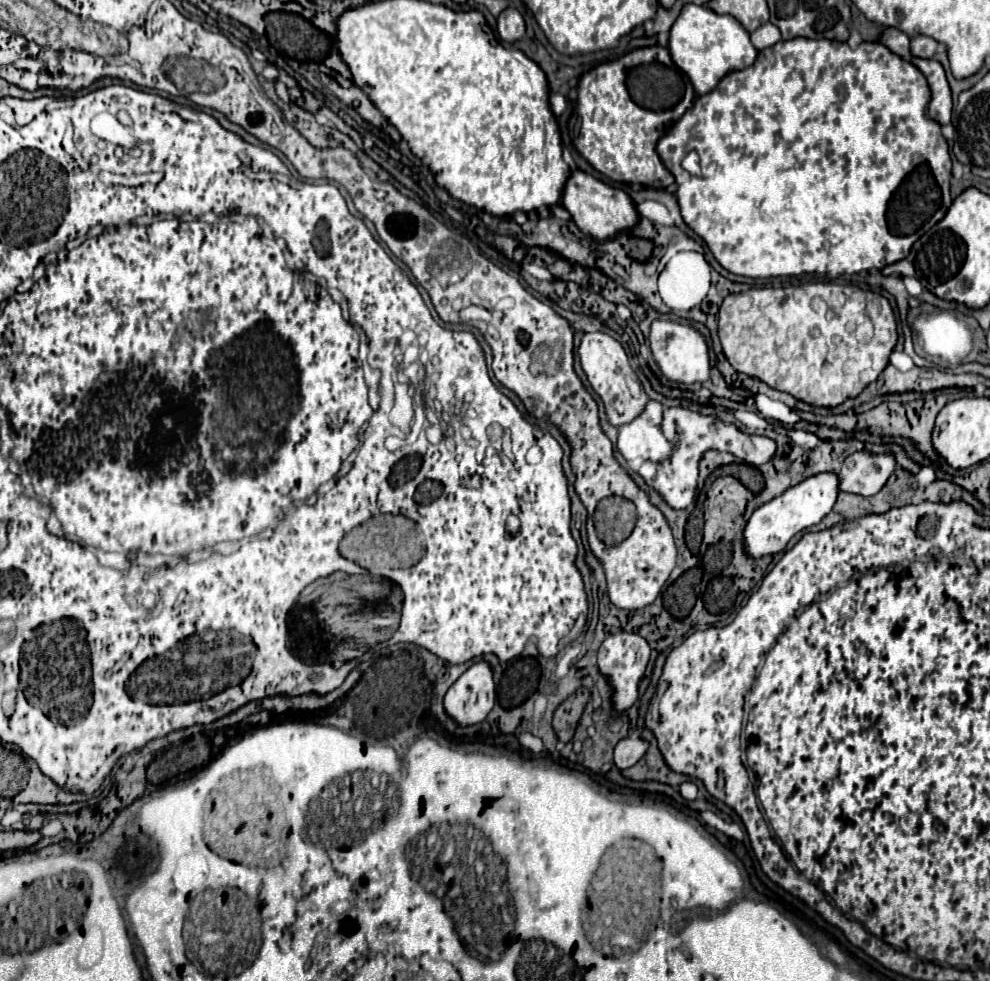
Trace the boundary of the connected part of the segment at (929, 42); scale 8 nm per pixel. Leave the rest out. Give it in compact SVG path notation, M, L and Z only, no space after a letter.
M916 36L912 38L912 54L920 58L932 58L938 48L938 42L930 36Z

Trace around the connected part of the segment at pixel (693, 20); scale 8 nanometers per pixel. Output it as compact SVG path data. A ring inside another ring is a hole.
M684 4L680 16L670 28L668 50L674 64L688 74L694 90L698 94L706 94L716 88L718 80L732 70L746 68L754 62L758 50L750 42L750 34L732 20L732 16L720 16L706 6Z

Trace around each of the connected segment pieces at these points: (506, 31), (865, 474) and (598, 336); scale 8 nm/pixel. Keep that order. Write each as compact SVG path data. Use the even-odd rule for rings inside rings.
M506 8L498 16L498 34L504 42L516 42L524 36L524 18L516 8Z
M858 450L844 460L838 472L840 490L860 496L874 496L888 484L894 470L896 458L892 452L872 454L866 450Z
M604 332L584 334L582 344L578 348L578 354L580 354L582 368L584 368L590 384L592 384L592 388L596 390L596 394L604 402L604 408L606 408L610 424L620 426L620 424L626 424L626 422L634 420L642 412L648 396L646 396L640 380L636 382L638 374L630 366L628 356L626 356L622 344L618 340L614 340L612 336L604 334Z

